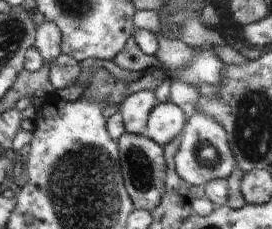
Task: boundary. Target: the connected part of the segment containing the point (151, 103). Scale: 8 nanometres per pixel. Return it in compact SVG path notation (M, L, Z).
M151 90L129 93L121 104L121 118L125 133L143 135L147 130L147 121L151 110L160 102Z

